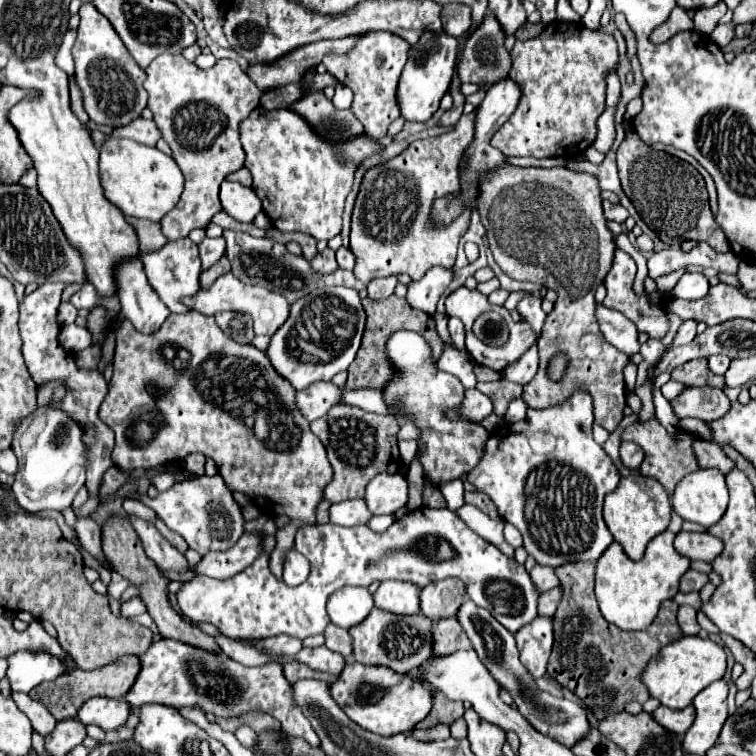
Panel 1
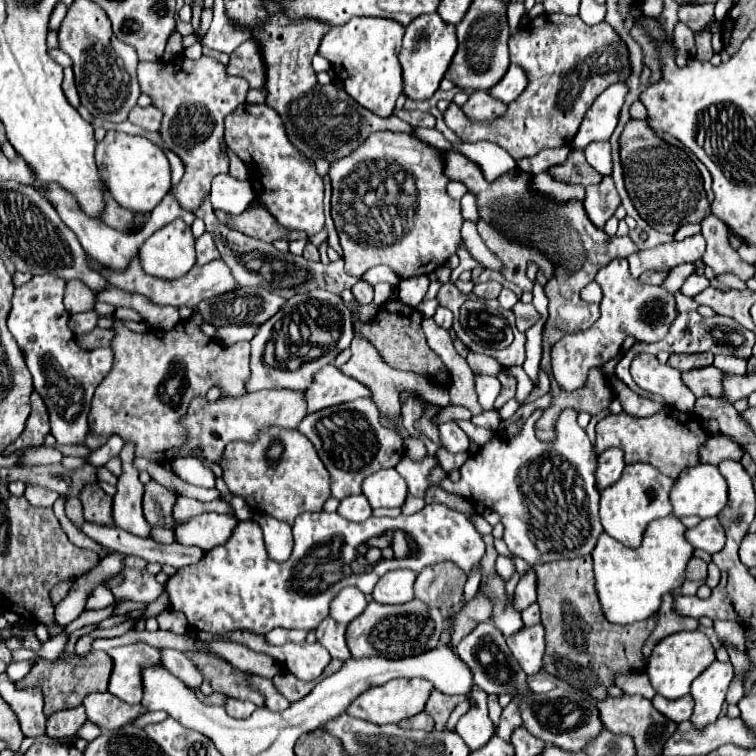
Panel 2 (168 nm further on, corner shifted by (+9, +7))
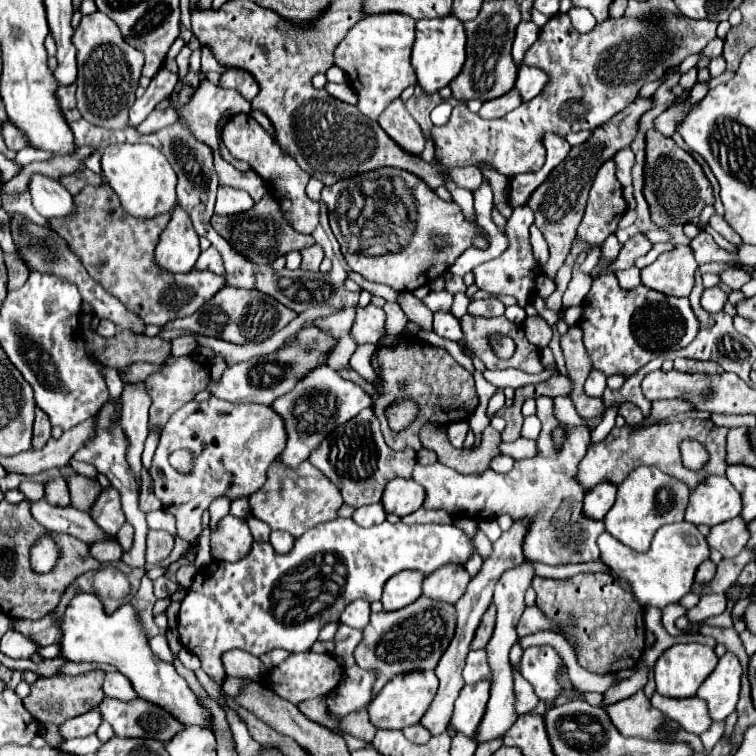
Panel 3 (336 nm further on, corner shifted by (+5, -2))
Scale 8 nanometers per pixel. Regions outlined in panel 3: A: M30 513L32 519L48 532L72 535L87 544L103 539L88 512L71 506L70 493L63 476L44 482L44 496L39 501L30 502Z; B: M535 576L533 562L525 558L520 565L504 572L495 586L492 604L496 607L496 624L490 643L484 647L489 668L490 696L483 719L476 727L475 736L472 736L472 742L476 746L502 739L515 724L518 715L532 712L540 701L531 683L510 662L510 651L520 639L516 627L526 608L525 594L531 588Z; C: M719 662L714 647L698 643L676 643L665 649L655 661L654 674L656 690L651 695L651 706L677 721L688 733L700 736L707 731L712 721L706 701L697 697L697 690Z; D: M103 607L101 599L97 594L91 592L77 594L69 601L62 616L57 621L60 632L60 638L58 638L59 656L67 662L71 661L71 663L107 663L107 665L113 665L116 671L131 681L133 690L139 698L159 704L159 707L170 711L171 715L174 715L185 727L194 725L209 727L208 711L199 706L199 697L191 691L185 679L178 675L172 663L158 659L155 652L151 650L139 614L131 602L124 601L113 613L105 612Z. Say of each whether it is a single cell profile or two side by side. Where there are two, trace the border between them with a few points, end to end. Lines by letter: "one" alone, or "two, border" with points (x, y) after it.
A: two, border (44, 495), (48, 502), (56, 505), (66, 506), (69, 504)
B: two, border (511, 666), (514, 710), (518, 714)
C: two, border (655, 690), (669, 697), (695, 696)
D: one

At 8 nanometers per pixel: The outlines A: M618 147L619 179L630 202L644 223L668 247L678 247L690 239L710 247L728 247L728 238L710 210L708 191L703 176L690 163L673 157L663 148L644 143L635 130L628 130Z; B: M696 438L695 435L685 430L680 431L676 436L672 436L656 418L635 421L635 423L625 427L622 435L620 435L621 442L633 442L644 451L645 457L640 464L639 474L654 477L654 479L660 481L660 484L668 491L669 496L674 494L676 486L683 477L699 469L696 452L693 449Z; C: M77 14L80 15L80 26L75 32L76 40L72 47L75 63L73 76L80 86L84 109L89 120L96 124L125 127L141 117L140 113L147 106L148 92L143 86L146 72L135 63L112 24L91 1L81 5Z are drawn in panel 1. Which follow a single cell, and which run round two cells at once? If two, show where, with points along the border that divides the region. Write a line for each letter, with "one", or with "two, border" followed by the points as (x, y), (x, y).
A: one
B: one
C: one

